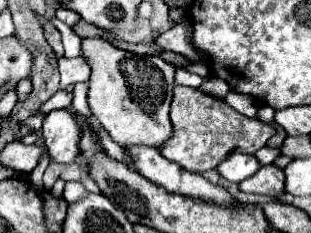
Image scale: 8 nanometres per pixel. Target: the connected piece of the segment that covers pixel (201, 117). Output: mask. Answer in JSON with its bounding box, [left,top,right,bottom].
[161,84,275,172]

